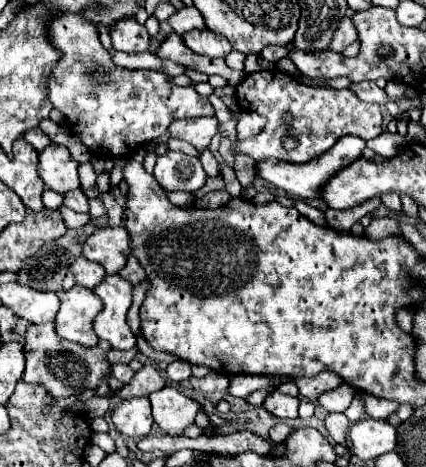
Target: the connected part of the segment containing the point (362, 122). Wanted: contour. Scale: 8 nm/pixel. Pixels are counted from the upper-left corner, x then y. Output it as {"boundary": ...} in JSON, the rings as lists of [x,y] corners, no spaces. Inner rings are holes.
{"boundary":[[[266,70],[266,72],[254,72],[248,82],[242,82],[236,86],[236,100],[238,104],[248,110],[266,116],[268,126],[264,128],[262,134],[250,138],[250,140],[240,140],[234,146],[234,152],[244,152],[252,156],[256,162],[266,160],[266,158],[276,158],[292,164],[304,164],[324,152],[328,152],[338,138],[344,134],[354,134],[364,140],[376,138],[382,134],[382,112],[378,104],[368,104],[356,98],[354,92],[348,88],[344,90],[334,90],[334,88],[310,88],[292,78],[286,72],[280,70]],[[292,112],[294,122],[292,128],[284,128],[282,114]],[[282,138],[294,138],[298,146],[294,150],[286,150],[282,146]]]}

